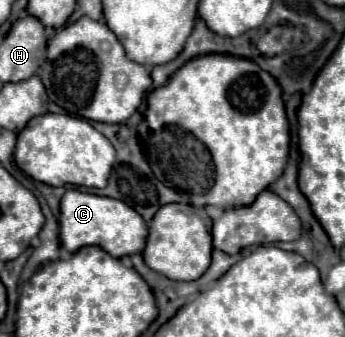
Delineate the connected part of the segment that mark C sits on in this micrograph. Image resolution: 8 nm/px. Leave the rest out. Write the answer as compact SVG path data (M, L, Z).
M67 190L61 198L59 238L69 252L77 252L83 246L101 246L113 258L121 258L145 248L147 224L131 206L125 206L125 202L79 190Z

